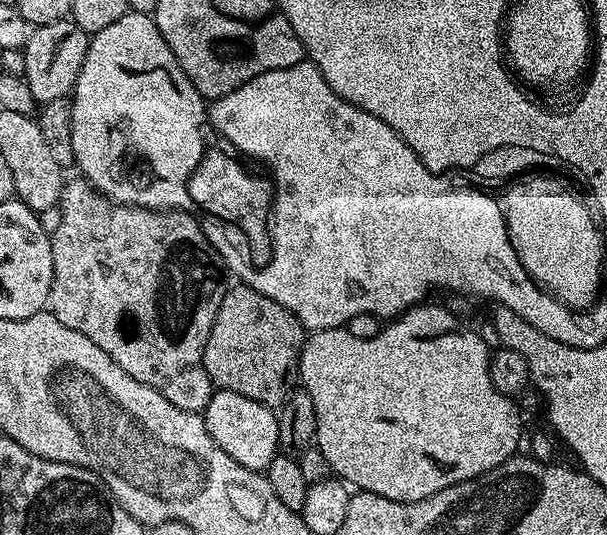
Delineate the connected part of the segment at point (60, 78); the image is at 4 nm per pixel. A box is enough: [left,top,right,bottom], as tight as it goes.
[23,20,90,104]

